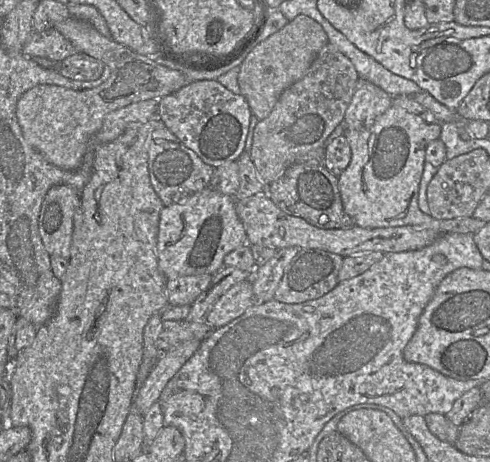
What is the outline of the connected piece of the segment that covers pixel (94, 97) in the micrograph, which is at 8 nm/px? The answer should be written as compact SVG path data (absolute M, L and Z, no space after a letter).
M69 17L54 26L68 39L77 53L85 53L108 65L110 77L100 86L72 90L57 85L37 85L18 100L16 115L26 141L51 164L76 170L86 151L93 147L93 136L101 129L106 115L131 103L161 99L186 86L187 78L180 70L171 69L147 56L106 38L89 22Z

